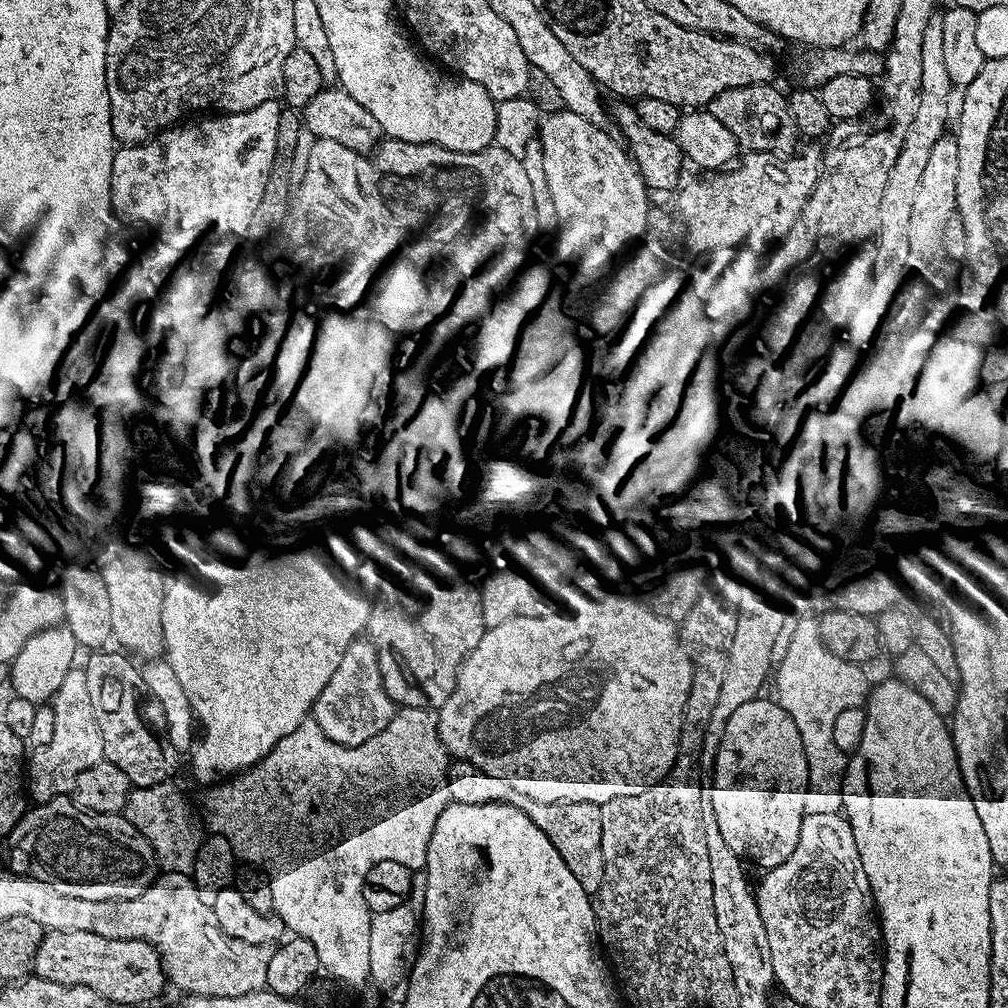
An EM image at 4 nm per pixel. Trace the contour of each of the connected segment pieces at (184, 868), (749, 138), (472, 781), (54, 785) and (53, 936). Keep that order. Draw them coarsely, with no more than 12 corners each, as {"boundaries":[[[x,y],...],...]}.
{"boundaries":[[[169,782],[133,787],[128,821],[167,871],[200,849],[187,798]],[[775,83],[718,94],[707,111],[749,152],[792,154],[798,133]],[[465,760],[448,766],[454,804],[522,810],[582,890],[602,886],[602,814],[590,802],[518,794]],[[83,667],[50,703],[54,734],[26,760],[36,804],[104,759]],[[45,932],[32,970],[113,1005],[166,988],[141,940]]]}

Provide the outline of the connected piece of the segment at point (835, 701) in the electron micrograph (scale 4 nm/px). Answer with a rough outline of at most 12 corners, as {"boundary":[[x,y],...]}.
{"boundary":[[798,619],[775,665],[776,703],[806,750],[804,814],[844,807],[849,757],[834,722],[870,691]]}

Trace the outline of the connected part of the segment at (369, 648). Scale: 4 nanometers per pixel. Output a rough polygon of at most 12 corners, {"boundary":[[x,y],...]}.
{"boundary":[[346,646],[310,716],[359,746],[390,726],[376,647]]}

